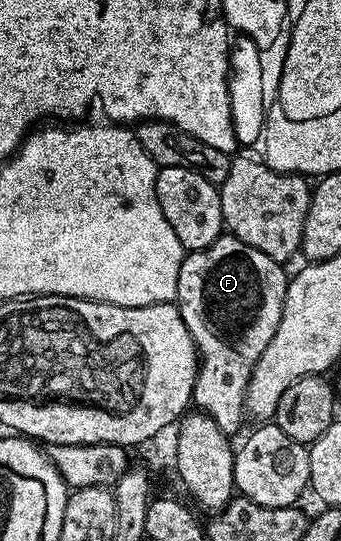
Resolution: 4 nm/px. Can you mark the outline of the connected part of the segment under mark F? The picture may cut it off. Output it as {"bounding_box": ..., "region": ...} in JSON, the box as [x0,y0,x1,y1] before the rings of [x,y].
{"bounding_box":[175,233,290,433],"region":[[[228,233],[221,234],[214,243],[207,245],[207,249],[188,252],[181,263],[175,302],[183,317],[183,325],[187,325],[195,341],[199,356],[193,403],[196,410],[209,415],[211,421],[215,421],[215,425],[219,425],[219,429],[226,433],[239,430],[241,422],[247,419],[245,394],[251,373],[259,357],[263,357],[263,349],[267,349],[271,337],[275,337],[275,329],[279,329],[279,317],[283,317],[283,301],[290,280],[285,270],[282,264],[267,257],[267,253],[251,249],[251,245]]]}

